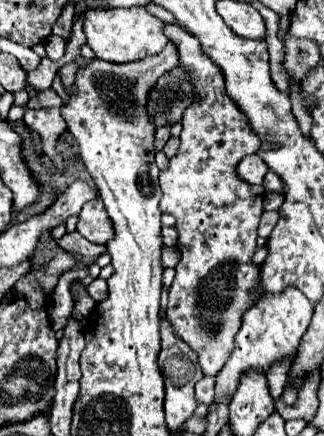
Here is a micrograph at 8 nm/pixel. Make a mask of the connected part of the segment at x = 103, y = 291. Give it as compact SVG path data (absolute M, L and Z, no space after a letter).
M96 278L96 280L88 286L88 294L90 294L96 302L106 300L106 296L108 296L108 284L106 284L106 280Z

